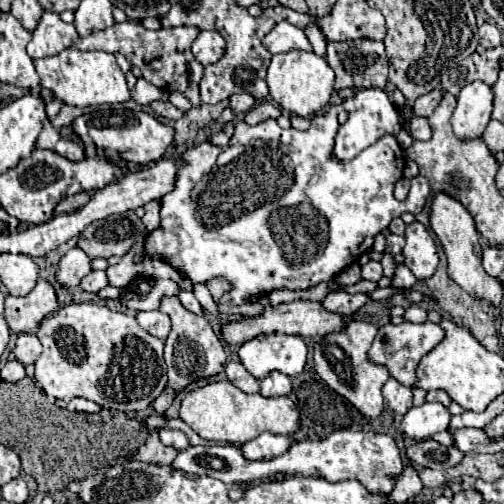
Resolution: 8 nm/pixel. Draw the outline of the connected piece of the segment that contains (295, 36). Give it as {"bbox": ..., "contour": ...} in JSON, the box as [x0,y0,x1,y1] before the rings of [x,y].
{"bbox":[262,21,312,53],"contour":[[[280,21],[274,25],[274,29],[262,39],[264,47],[270,53],[284,53],[290,49],[304,49],[304,51],[312,51],[304,31],[288,21]]]}

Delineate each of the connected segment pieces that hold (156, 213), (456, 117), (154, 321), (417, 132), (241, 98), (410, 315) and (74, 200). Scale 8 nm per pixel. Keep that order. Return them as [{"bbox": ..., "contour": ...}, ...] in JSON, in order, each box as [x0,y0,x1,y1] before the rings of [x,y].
[{"bbox":[142,199,160,231],"contour":[[[154,199],[152,203],[146,203],[144,209],[146,209],[146,215],[142,217],[142,221],[144,221],[146,229],[148,231],[158,229],[158,225],[160,225],[160,199]]]},{"bbox":[452,81,494,139],"contour":[[[480,81],[466,85],[458,95],[458,105],[452,115],[454,133],[460,139],[480,137],[490,121],[494,107],[492,87]]]},{"bbox":[136,311,170,341],"contour":[[[140,311],[136,315],[136,321],[142,329],[146,329],[150,335],[154,335],[162,341],[170,333],[170,319],[168,319],[168,315],[160,313],[160,311]]]},{"bbox":[408,117,432,141],"contour":[[[412,117],[408,131],[418,141],[428,141],[432,137],[432,129],[430,129],[430,123],[426,117]]]},{"bbox":[230,93,256,115],"contour":[[[238,93],[238,95],[232,95],[230,97],[230,109],[236,115],[250,111],[254,105],[256,105],[256,99],[252,95],[248,95],[248,93]]]},{"bbox":[404,305,426,323],"contour":[[[410,305],[404,313],[404,319],[410,323],[424,323],[426,321],[426,311],[420,309],[418,305]]]},{"bbox":[54,193,90,215],"contour":[[[78,193],[78,195],[66,197],[66,199],[62,199],[62,201],[56,205],[54,213],[56,213],[56,215],[62,215],[62,213],[78,211],[80,207],[84,207],[84,203],[88,203],[88,199],[90,199],[90,195],[88,195],[88,193]]]}]

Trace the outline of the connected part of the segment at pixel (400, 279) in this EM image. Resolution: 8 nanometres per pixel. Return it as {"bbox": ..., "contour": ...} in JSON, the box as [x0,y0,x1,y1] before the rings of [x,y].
{"bbox":[392,265,418,287],"contour":[[[398,265],[398,269],[396,269],[396,273],[394,273],[394,281],[392,281],[392,285],[394,287],[414,287],[418,283],[418,279],[416,279],[416,275],[412,275],[412,271],[408,271],[408,267],[406,265]]]}

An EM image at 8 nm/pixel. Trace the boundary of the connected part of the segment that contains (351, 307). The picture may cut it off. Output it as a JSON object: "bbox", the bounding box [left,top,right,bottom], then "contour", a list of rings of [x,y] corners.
{"bbox":[322,291,369,317],"contour":[[[336,291],[328,294],[322,305],[327,311],[351,317],[369,301],[365,293],[348,294],[344,291]]]}

